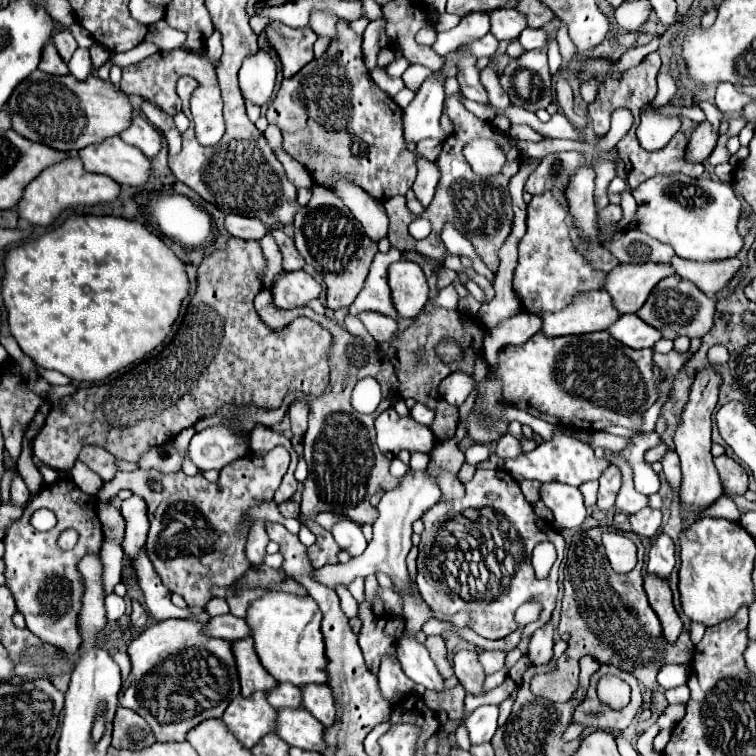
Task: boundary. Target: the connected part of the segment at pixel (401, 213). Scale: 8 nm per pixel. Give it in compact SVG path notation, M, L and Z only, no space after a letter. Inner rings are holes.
M452 95L446 99L446 113L450 115L450 119L454 121L454 125L458 125L456 133L452 133L444 143L442 143L442 153L440 157L436 159L438 167L440 167L440 181L438 181L438 187L436 187L436 195L432 199L432 203L422 211L420 217L424 219L430 219L432 221L432 233L422 239L422 241L416 241L410 233L408 233L408 225L414 221L414 213L408 211L406 207L406 197L392 197L384 203L386 207L386 213L390 217L390 233L388 233L388 239L390 239L390 245L404 251L404 249L416 249L424 255L428 255L430 259L436 259L436 261L442 261L448 253L448 249L444 247L442 239L440 239L440 233L442 233L442 227L446 223L454 225L472 245L474 245L474 251L476 255L486 263L486 267L496 273L498 269L498 257L496 257L496 251L504 245L506 237L510 235L512 231L512 219L514 219L514 211L512 211L512 197L508 193L508 181L518 173L520 169L520 163L522 163L522 153L518 151L518 147L512 145L512 139L506 135L506 133L500 133L496 129L492 129L490 123L478 119L476 115L472 115L462 103L460 103L460 95ZM474 137L490 137L494 139L504 155L506 155L506 163L502 165L502 171L494 177L488 177L488 179L482 179L478 177L468 161L464 161L464 155L462 155L462 149L464 145L474 139Z

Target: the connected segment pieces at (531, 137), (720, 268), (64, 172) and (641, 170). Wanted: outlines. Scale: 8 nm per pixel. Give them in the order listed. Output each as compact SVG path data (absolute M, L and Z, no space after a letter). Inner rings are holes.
M512 125L510 127L510 133L508 133L512 139L522 139L522 141L540 141L542 135L536 133L532 127L528 125Z
M672 257L672 265L680 277L692 281L706 295L718 295L722 289L726 289L730 279L742 267L740 259L694 263L694 261L684 261L680 257Z
M78 157L60 161L48 169L44 169L26 189L24 189L24 197L18 203L18 215L26 221L30 221L32 225L42 225L48 227L52 225L62 211L72 209L72 207L92 207L98 203L110 203L116 201L120 195L120 185L116 181L112 181L108 175L98 175L98 173L90 173L84 169L82 161Z
M634 127L630 133L618 141L616 149L620 153L620 159L626 163L626 173L628 173L628 185L630 189L638 189L638 185L650 177L664 175L664 173L686 173L689 177L697 179L702 175L705 168L702 163L692 165L692 169L684 161L684 147L686 147L686 135L678 131L672 141L658 151L646 151L638 145Z

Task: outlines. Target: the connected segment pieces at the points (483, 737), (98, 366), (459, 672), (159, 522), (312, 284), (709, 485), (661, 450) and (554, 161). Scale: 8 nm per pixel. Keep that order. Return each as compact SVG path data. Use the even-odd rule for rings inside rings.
M482 705L478 707L466 721L466 729L470 735L472 745L486 743L496 733L496 721L498 721L498 705Z
M72 215L60 227L48 231L46 235L10 249L4 259L4 267L6 267L6 275L2 281L2 297L4 297L4 305L8 309L8 323L10 323L12 337L18 341L22 351L34 363L38 363L44 369L60 371L62 375L66 375L74 381L102 381L108 375L142 361L146 355L150 355L154 349L158 349L170 335L172 325L178 319L182 301L186 299L188 289L190 289L190 281L186 275L184 263L174 255L174 251L156 233L152 233L144 223L140 223L136 219L114 217L114 215L104 215L104 217Z
M456 653L454 655L454 673L458 681L464 685L464 689L472 695L482 693L482 683L484 683L484 669L478 661L478 653Z
M276 447L264 457L248 455L232 465L226 465L216 483L210 483L202 473L188 477L182 471L144 471L144 501L148 505L150 519L146 551L158 577L170 593L178 593L188 607L206 605L212 585L232 589L232 585L244 577L250 569L244 553L246 537L252 525L248 511L262 501L272 501L288 463L288 451L284 447ZM146 479L160 481L164 491L152 493Z
M306 271L286 273L272 289L274 303L282 309L302 307L320 295L322 287Z
M706 367L700 373L696 373L696 379L690 389L688 403L684 405L684 411L680 415L676 433L674 433L674 445L676 453L682 463L682 489L680 489L680 503L690 509L690 513L700 513L706 505L712 505L722 493L722 483L718 477L718 471L712 463L710 453L710 433L712 433L712 411L718 403L718 391L722 385L720 373L716 373L714 367Z
M660 443L660 445L652 447L652 449L648 449L648 451L644 453L644 459L650 461L650 463L654 463L654 461L662 461L662 457L664 457L668 451L670 451L670 447L668 447L666 443Z
M578 151L546 155L528 177L524 191L528 191L530 195L542 195L544 191L552 191L554 197L564 203L564 187L568 185L570 175L584 163L586 161Z

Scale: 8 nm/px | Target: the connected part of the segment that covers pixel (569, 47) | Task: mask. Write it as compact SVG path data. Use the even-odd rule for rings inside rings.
M566 25L560 27L556 39L558 39L558 45L560 45L560 55L562 55L562 67L560 67L560 69L566 71L568 65L570 65L570 61L572 61L574 55L576 55L576 45L572 43L572 39L570 39L568 33L566 33Z

